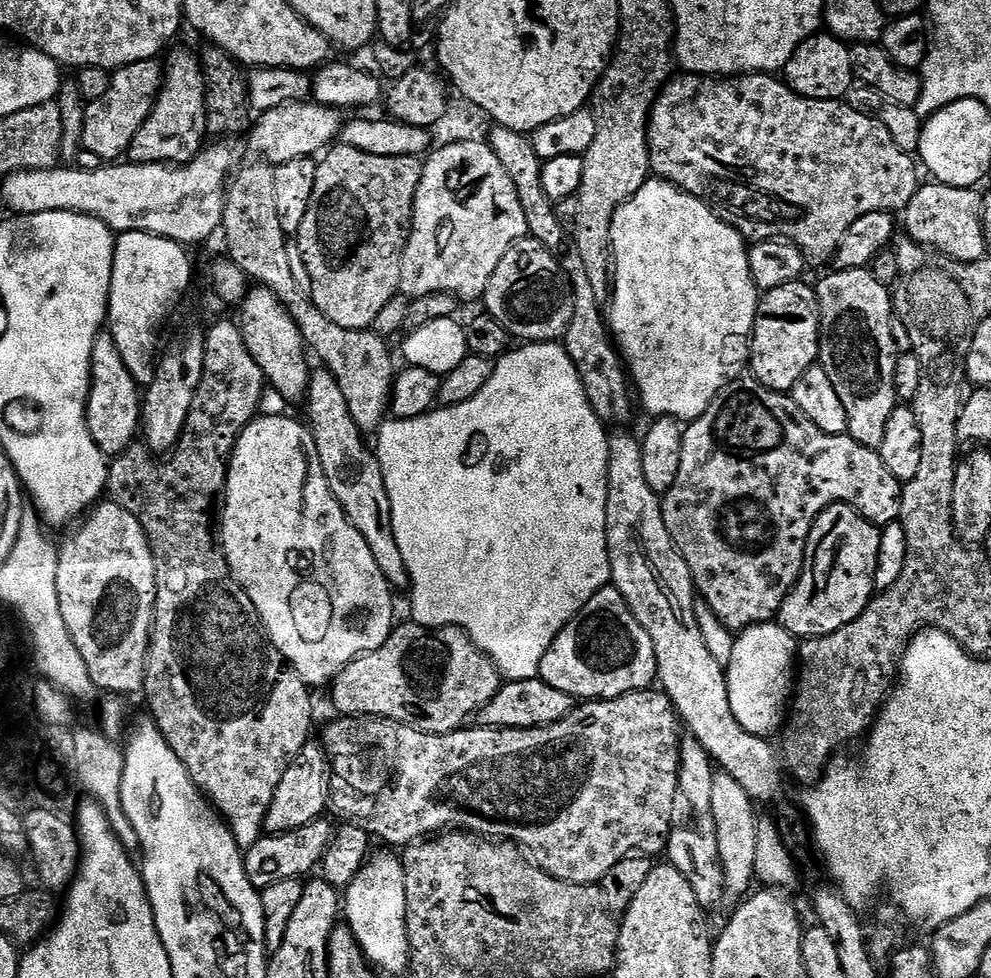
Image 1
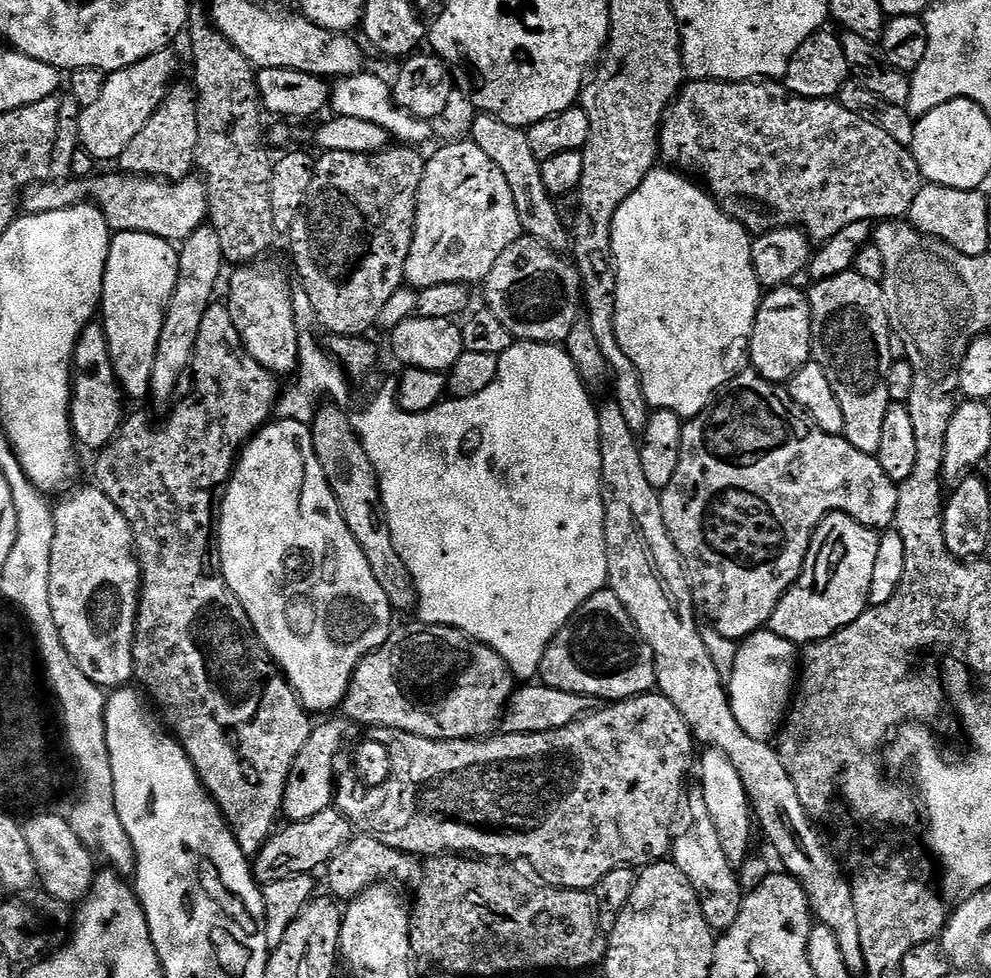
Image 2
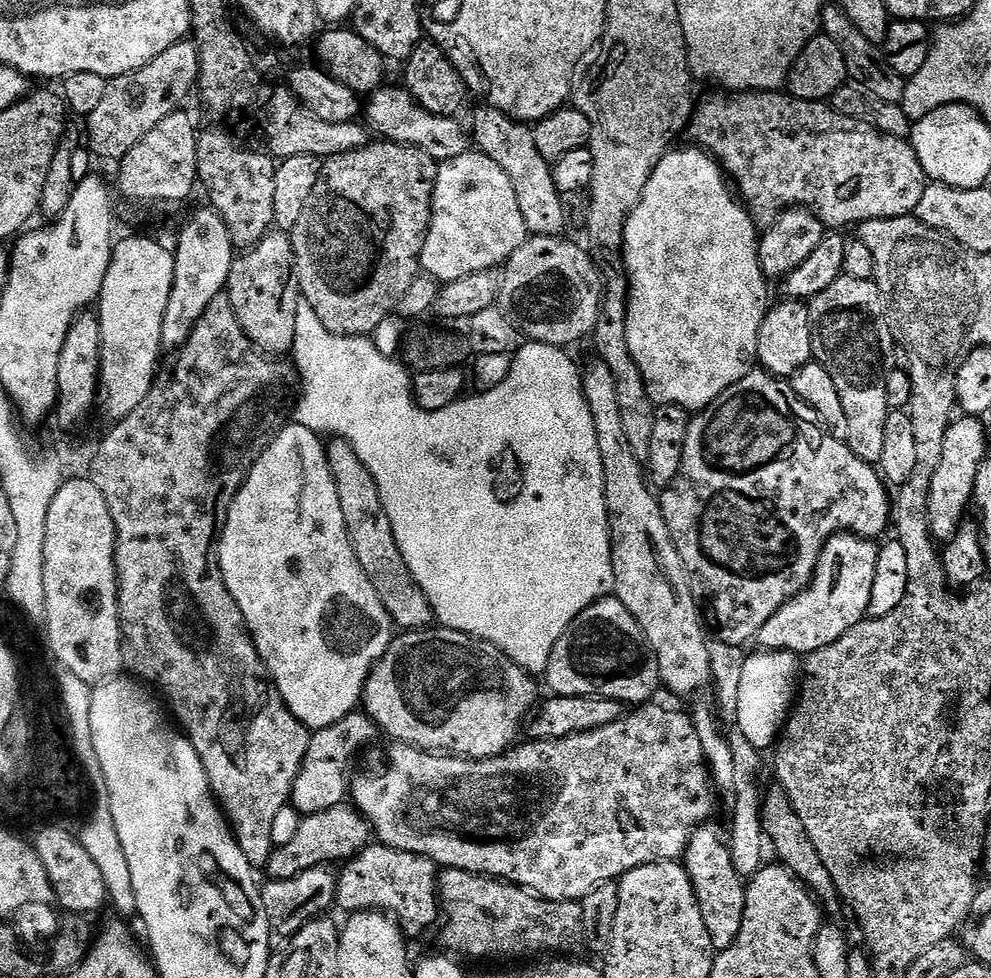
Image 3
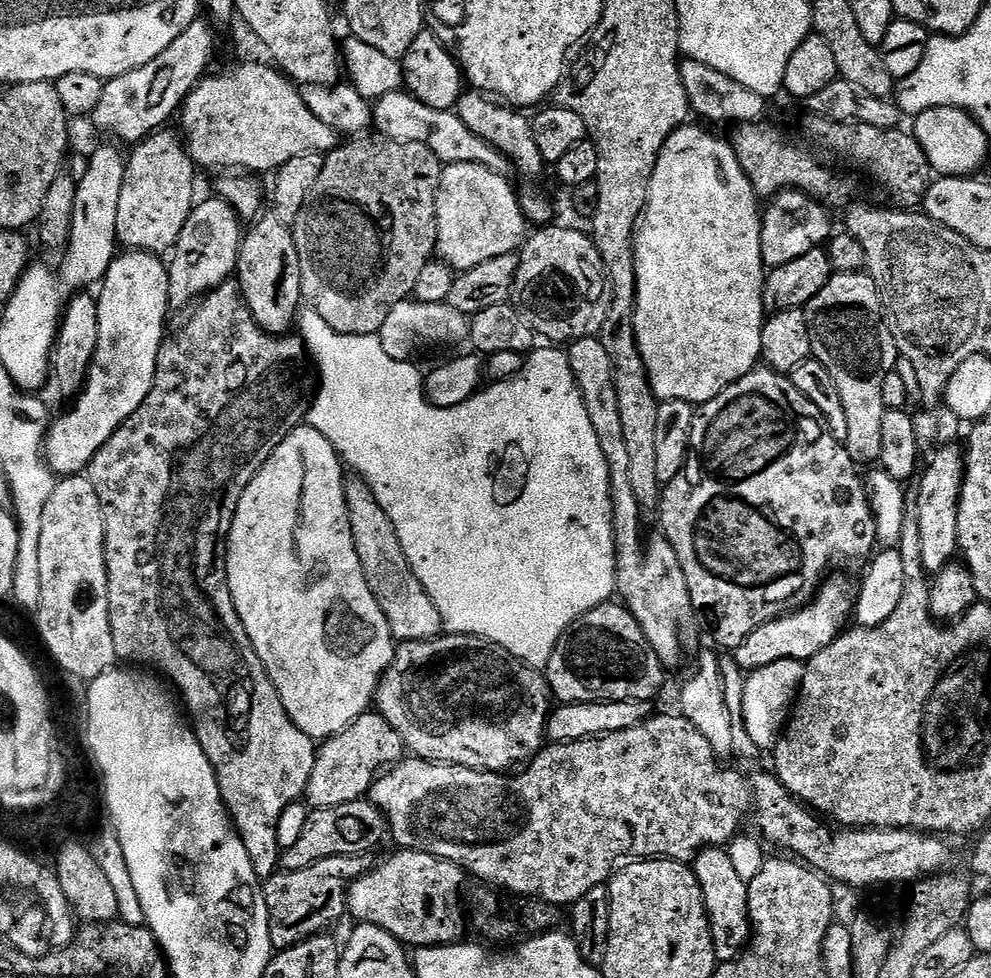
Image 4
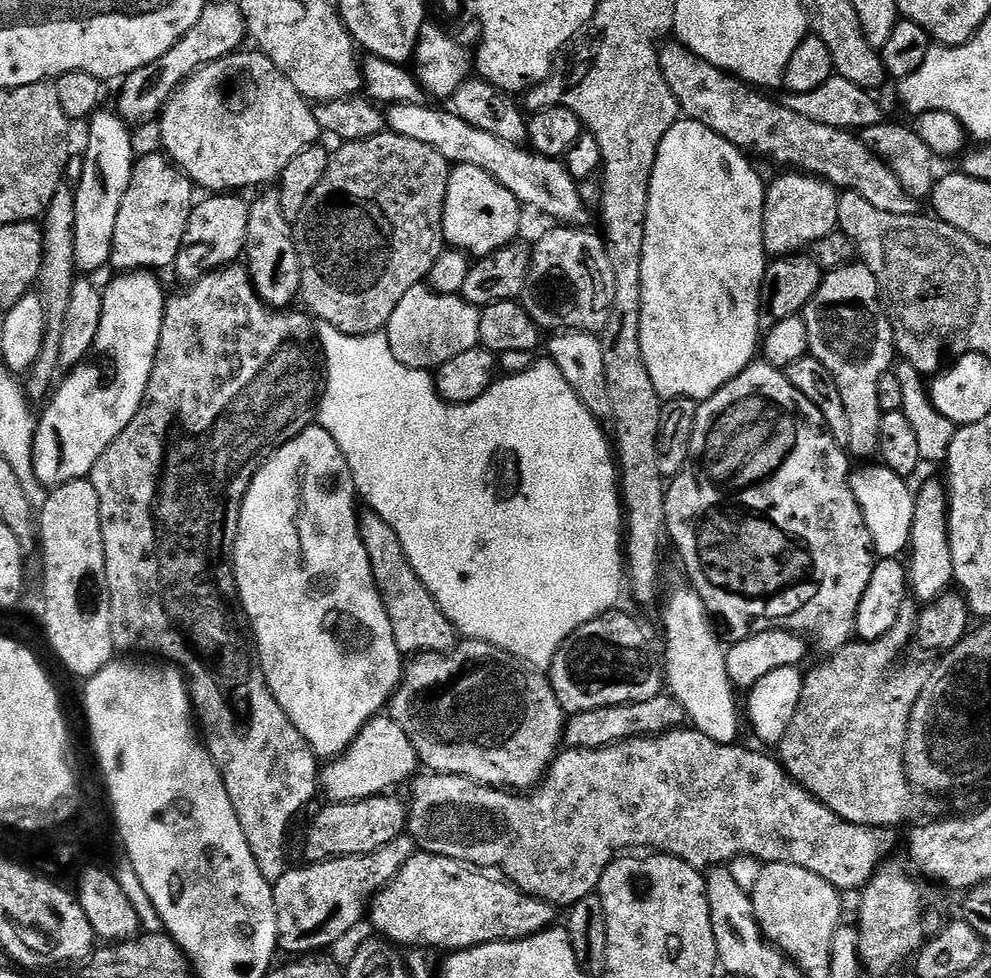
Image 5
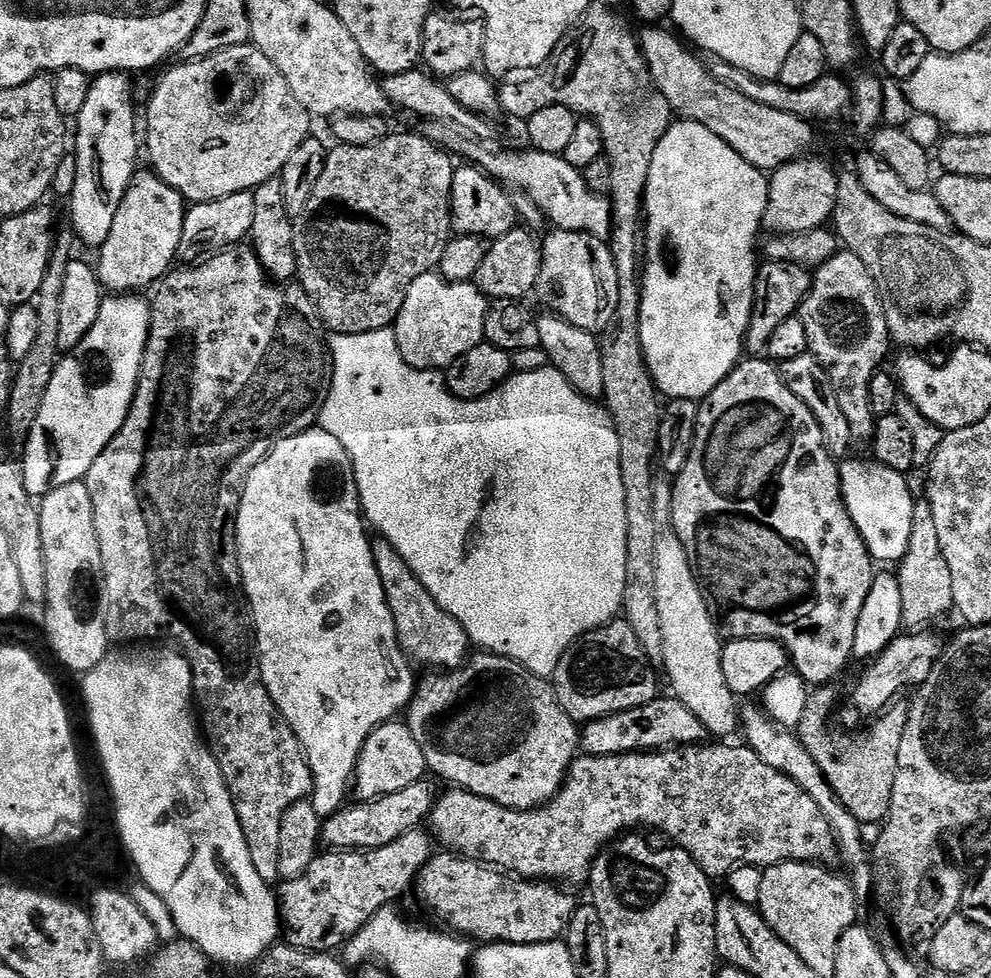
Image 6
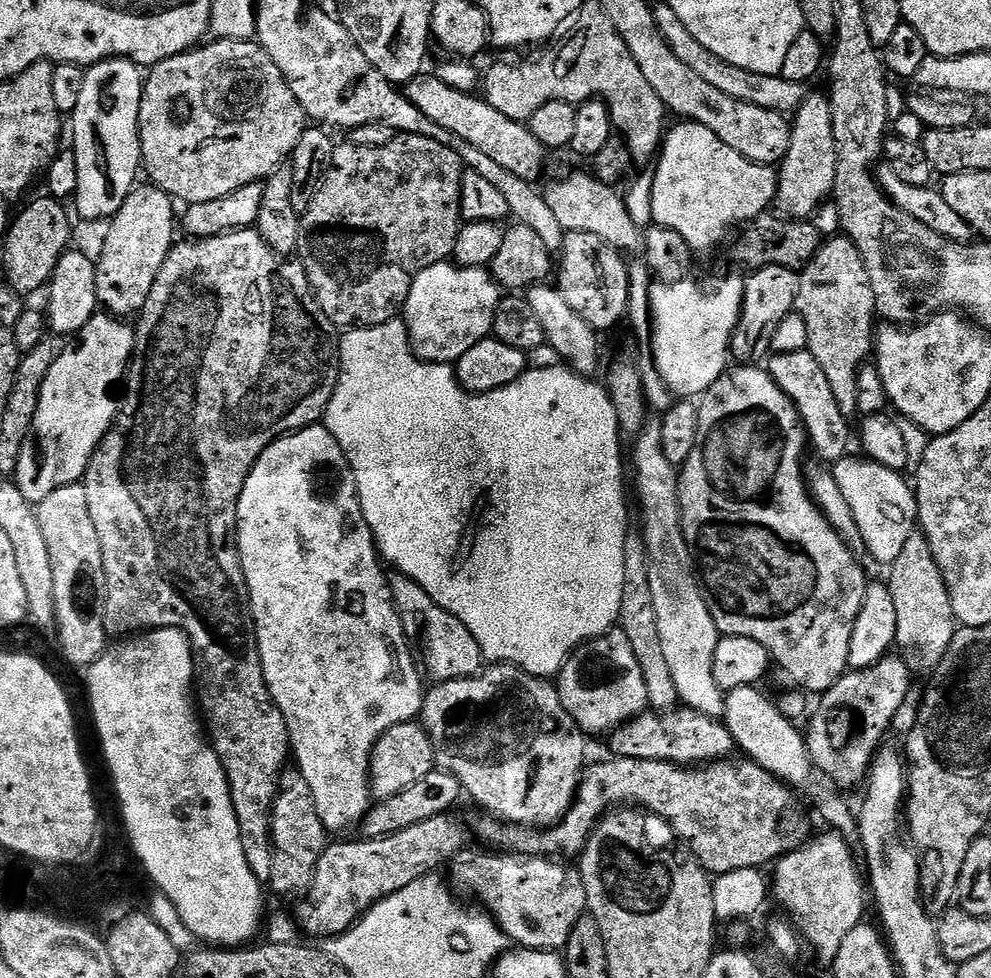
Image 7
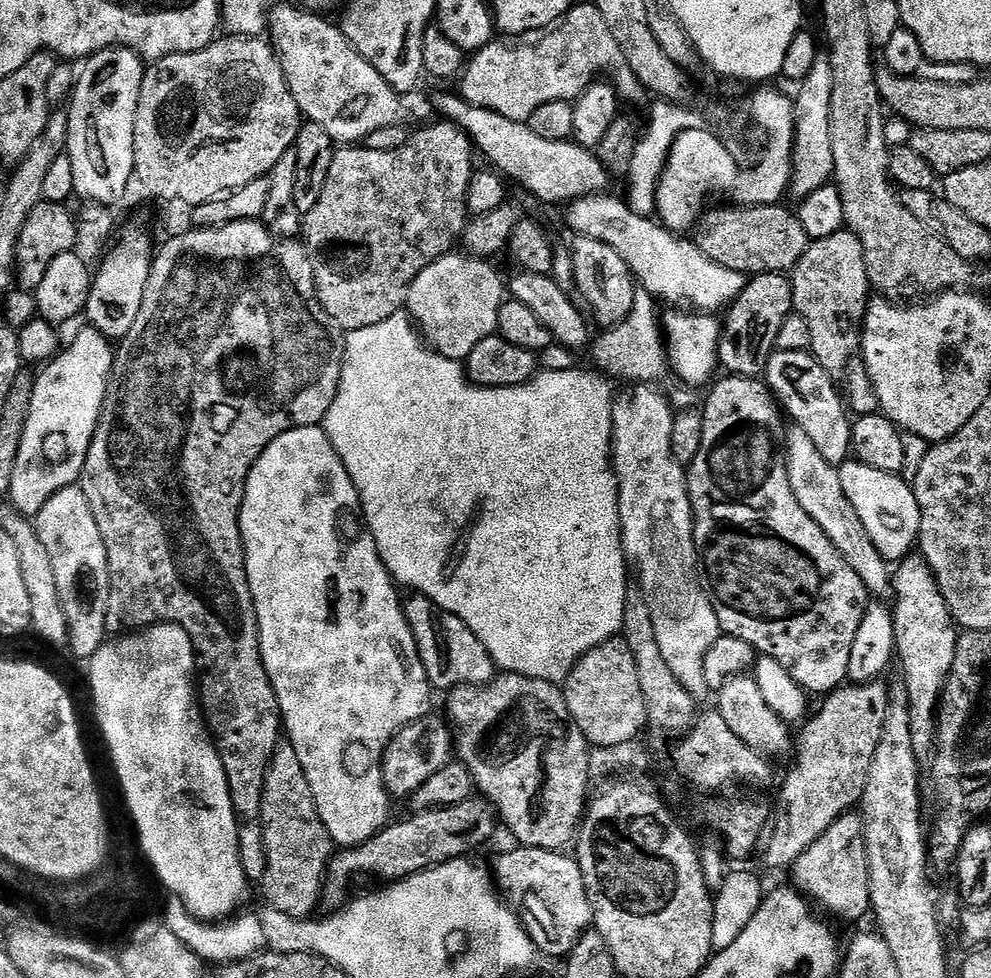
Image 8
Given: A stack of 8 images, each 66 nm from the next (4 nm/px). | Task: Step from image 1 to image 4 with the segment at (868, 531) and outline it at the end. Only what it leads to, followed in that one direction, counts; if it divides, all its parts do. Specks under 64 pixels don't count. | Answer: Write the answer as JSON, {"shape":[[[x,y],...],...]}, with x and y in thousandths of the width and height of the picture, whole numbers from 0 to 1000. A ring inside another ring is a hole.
{"shape":[[[837,588],[827,598],[827,604],[819,615],[812,618],[805,626],[796,626],[784,634],[765,640],[741,664],[745,681],[752,688],[765,685],[769,681],[777,681],[777,677],[790,675],[806,675],[813,677],[825,669],[825,665],[834,665],[838,656],[848,651],[848,647],[857,641],[864,625],[866,601],[852,589]],[[857,634],[857,635],[856,635]]]}

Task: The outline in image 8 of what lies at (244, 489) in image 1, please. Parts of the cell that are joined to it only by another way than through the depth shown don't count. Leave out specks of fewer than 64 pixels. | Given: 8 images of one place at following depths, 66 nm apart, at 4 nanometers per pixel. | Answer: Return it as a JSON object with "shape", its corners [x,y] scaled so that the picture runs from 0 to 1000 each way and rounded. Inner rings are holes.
{"shape":[[[326,437],[298,438],[276,448],[276,452],[268,456],[268,460],[252,481],[248,493],[242,522],[242,549],[246,551],[246,582],[250,588],[252,607],[256,611],[256,624],[262,641],[264,677],[281,714],[290,760],[297,763],[297,771],[301,771],[301,779],[305,779],[305,787],[309,787],[309,800],[313,800],[325,845],[329,845],[336,864],[343,869],[360,867],[362,863],[376,859],[394,842],[392,833],[396,830],[397,819],[387,803],[387,768],[400,749],[419,736],[427,736],[433,731],[431,728],[436,720],[438,704],[430,693],[426,673],[422,673],[422,661],[410,636],[406,609],[400,606],[401,598],[390,583],[381,566],[381,558],[368,537],[367,525],[363,522],[363,503],[357,497],[341,460],[337,460]]]}

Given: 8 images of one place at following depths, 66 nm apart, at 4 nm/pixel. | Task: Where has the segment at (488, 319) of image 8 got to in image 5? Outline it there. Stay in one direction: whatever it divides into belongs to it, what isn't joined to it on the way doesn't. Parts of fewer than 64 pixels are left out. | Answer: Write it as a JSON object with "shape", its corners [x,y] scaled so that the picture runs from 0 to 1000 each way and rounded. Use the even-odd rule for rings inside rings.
{"shape":[[[428,290],[418,292],[402,309],[390,336],[394,358],[406,374],[439,378],[454,366],[481,355],[484,351],[484,316],[471,311],[467,302],[442,301]]]}

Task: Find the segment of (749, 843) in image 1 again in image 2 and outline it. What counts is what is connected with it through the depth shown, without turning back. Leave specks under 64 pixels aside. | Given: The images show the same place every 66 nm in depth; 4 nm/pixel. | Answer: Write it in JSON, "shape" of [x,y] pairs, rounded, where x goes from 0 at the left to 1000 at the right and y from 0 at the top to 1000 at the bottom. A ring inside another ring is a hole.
{"shape":[[[710,765],[704,773],[704,789],[706,785],[705,813],[712,820],[712,828],[716,828],[716,836],[720,836],[720,846],[725,849],[725,857],[729,861],[729,869],[733,869],[733,877],[740,885],[755,875],[755,861],[761,851],[761,831],[759,821],[753,812],[753,804],[749,804],[749,796],[745,796],[745,787],[737,780],[737,775],[724,765]]]}

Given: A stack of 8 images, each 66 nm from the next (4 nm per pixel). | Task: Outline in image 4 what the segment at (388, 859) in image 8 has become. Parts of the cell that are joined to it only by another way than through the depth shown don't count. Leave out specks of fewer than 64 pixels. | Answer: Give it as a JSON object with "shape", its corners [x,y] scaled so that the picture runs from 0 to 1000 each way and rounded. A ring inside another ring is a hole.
{"shape":[[[338,875],[317,881],[317,885],[309,885],[309,890],[280,891],[277,896],[265,901],[275,966],[289,970],[308,957],[326,954],[334,950],[331,949],[334,945],[348,940],[351,907],[355,901],[366,896],[372,887],[372,880],[366,875]]]}

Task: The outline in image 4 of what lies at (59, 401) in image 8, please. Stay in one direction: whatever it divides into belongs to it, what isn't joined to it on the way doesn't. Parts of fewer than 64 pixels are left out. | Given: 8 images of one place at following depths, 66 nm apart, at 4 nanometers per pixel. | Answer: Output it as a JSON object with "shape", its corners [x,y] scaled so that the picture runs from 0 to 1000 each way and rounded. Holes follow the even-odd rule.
{"shape":[[[125,256],[109,273],[109,279],[99,294],[99,354],[95,358],[89,385],[85,389],[85,400],[76,406],[73,418],[66,425],[51,430],[48,448],[44,452],[44,465],[49,479],[58,488],[76,487],[84,484],[89,474],[103,460],[103,456],[124,434],[147,411],[147,403],[155,395],[155,382],[161,355],[168,347],[165,330],[170,327],[170,270],[160,261],[151,258]]]}

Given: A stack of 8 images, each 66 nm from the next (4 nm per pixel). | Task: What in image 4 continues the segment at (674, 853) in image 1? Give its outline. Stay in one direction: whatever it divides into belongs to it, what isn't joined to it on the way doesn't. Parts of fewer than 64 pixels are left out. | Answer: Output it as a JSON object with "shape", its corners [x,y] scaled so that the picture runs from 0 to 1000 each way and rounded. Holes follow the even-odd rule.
{"shape":[[[727,865],[703,871],[700,891],[708,910],[723,981],[727,984],[741,982],[756,968],[759,955],[759,944],[755,942],[755,902],[741,890],[737,873]]]}

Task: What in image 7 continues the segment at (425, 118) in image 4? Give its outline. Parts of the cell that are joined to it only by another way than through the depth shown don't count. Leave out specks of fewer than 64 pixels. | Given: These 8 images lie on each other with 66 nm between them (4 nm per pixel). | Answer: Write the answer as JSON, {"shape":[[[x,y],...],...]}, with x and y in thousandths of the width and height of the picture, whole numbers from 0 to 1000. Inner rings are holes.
{"shape":[[[590,176],[569,180],[553,193],[548,193],[549,204],[554,209],[556,218],[563,223],[564,230],[570,237],[599,239],[599,243],[607,243],[607,247],[623,256],[644,253],[648,237],[643,226],[632,215],[630,200],[622,197],[625,195],[619,189],[603,186],[600,179]]]}

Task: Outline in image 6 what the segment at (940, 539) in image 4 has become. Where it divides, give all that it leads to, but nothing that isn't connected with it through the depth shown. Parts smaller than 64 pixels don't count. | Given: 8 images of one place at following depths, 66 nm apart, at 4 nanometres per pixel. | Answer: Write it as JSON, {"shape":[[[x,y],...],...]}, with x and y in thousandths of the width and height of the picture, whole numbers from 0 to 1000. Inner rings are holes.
{"shape":[[[928,509],[921,517],[921,534],[914,566],[907,573],[906,588],[910,601],[911,641],[916,644],[932,644],[935,638],[949,634],[962,625],[963,603],[959,595],[959,579],[951,571],[951,558],[947,554],[947,542],[942,538],[942,526],[938,526],[935,510]]]}

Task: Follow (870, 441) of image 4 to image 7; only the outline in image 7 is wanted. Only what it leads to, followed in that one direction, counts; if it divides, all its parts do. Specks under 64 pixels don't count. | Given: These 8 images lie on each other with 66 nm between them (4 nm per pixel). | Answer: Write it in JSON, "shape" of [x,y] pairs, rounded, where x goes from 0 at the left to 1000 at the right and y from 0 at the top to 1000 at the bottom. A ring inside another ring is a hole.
{"shape":[[[832,244],[821,265],[807,278],[802,318],[813,329],[814,360],[829,374],[829,382],[834,382],[834,391],[842,399],[846,419],[860,427],[868,419],[868,378],[882,360],[886,320],[870,260],[866,260],[860,245],[847,244]]]}

